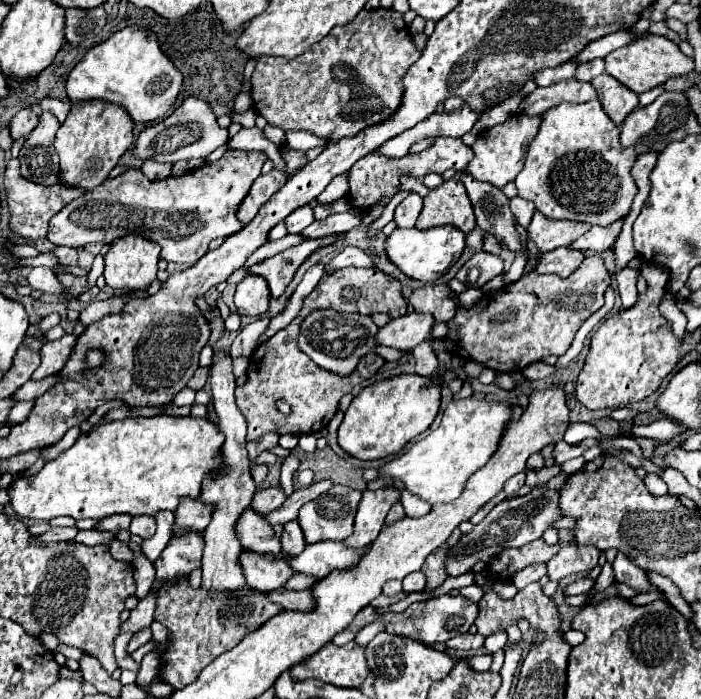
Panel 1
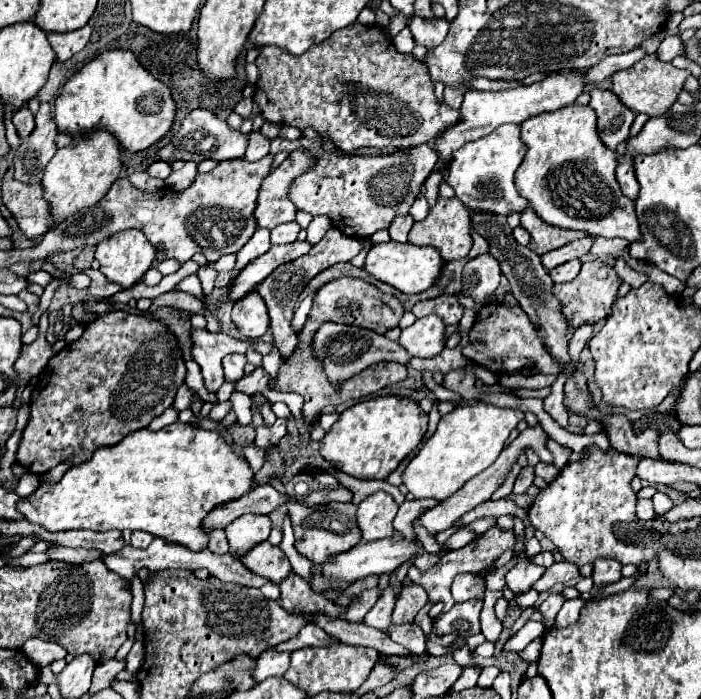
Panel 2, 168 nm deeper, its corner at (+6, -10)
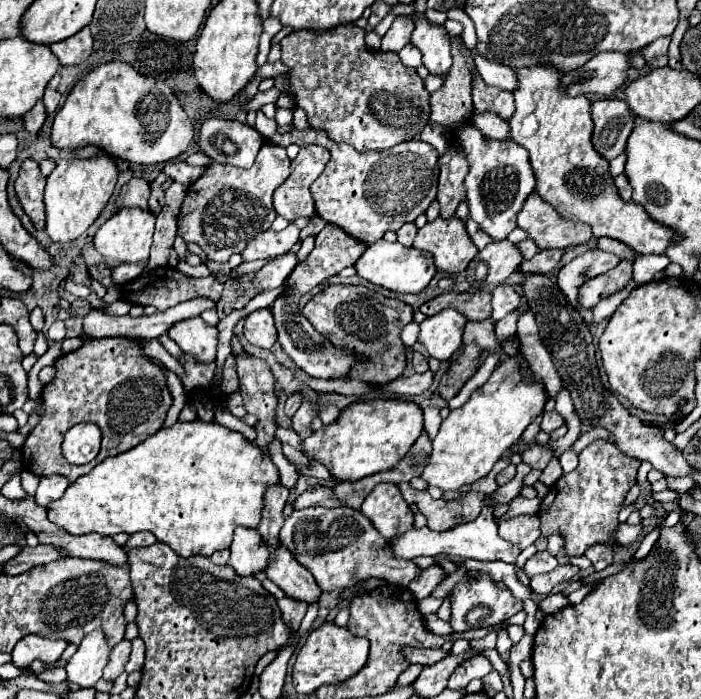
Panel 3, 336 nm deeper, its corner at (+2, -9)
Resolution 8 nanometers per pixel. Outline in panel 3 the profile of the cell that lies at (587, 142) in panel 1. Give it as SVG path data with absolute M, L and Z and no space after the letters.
M539 63L515 67L513 71L517 75L517 89L513 91L517 111L509 127L513 141L529 151L531 167L537 177L537 193L565 219L591 225L595 237L607 235L643 255L663 255L679 237L675 229L653 221L641 205L617 197L617 189L609 177L609 163L605 163L591 145L591 103L585 97L569 97L561 85L563 73L551 65Z

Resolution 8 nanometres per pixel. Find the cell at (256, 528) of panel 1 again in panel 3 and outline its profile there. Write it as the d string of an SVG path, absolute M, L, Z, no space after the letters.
M285 547L277 549L277 559L267 565L265 573L291 599L299 599L311 605L317 603L321 597L321 589L317 587L313 575L309 575L309 571L301 567Z

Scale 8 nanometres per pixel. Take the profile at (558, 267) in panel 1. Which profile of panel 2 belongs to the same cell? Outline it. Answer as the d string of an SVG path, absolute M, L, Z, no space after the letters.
M571 260L571 262L565 262L553 270L549 270L553 282L571 282L577 274L579 274L579 268L581 268L581 260Z

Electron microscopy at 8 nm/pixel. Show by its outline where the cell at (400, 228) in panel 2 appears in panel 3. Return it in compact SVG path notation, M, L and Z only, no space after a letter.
M405 223L405 225L397 231L397 237L399 237L399 241L401 241L405 247L411 247L411 245L413 245L413 239L415 239L415 233L417 233L415 223Z

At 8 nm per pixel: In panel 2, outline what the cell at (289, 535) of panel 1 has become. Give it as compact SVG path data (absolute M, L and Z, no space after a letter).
M289 572L287 578L279 582L281 588L281 606L289 612L323 612L329 618L341 618L347 610L347 606L339 606L331 600L325 600L321 594L313 592L309 582L305 582L299 574Z

